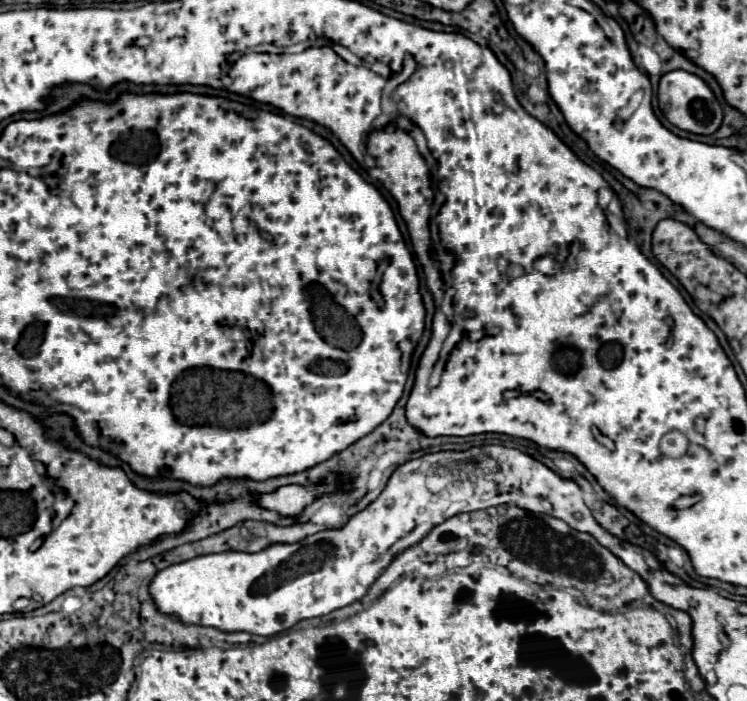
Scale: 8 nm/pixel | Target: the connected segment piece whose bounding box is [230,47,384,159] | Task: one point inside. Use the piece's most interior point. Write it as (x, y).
(316, 84)

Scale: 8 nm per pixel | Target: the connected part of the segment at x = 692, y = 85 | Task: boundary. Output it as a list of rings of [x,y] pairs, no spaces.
[[[674,69],[662,75],[658,87],[658,101],[666,119],[684,131],[696,135],[712,135],[722,123],[722,107],[714,97],[712,89],[698,75],[688,73],[684,69]]]

